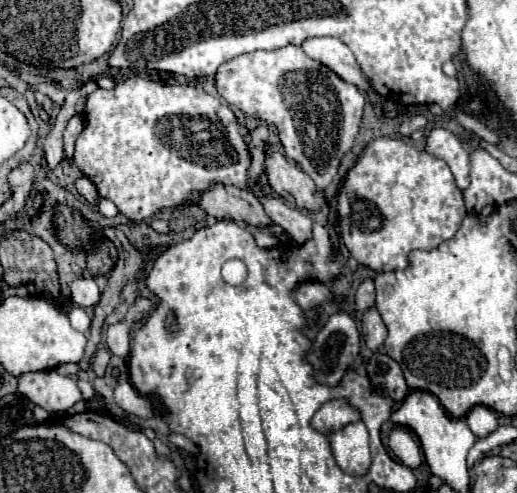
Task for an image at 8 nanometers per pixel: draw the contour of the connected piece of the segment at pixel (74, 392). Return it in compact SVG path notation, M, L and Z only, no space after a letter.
M56 370L20 374L18 392L50 414L62 414L82 400L76 382L68 376L60 376Z

